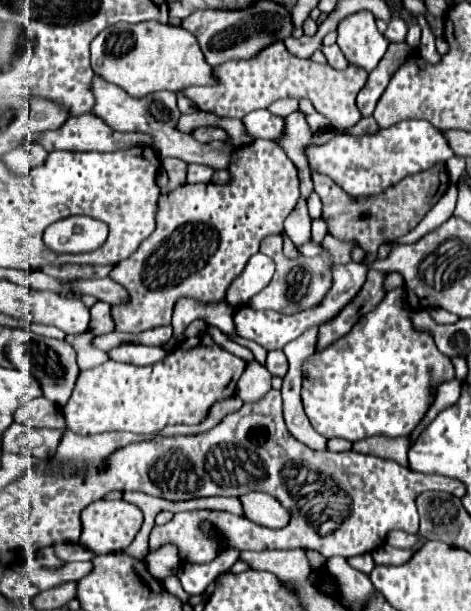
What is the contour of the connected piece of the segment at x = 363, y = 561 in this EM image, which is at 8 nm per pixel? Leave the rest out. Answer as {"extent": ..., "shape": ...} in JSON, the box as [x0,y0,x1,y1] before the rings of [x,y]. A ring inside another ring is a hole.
{"extent":[348,554,376,574],"shape":[[[360,554],[360,556],[354,556],[354,558],[348,558],[348,562],[350,562],[356,570],[362,570],[364,574],[370,574],[372,568],[376,566],[374,560],[372,560],[372,554]]]}

